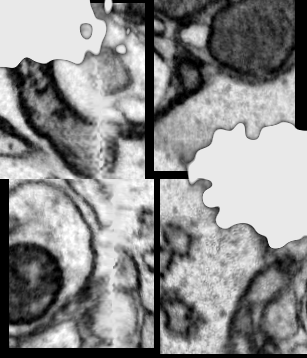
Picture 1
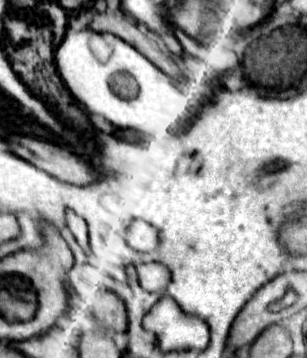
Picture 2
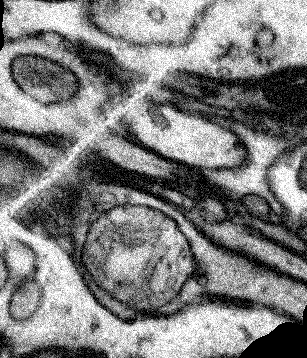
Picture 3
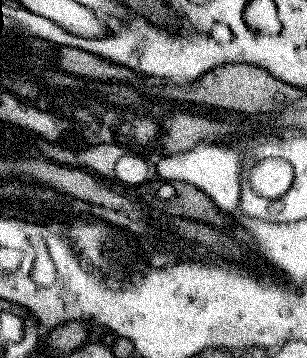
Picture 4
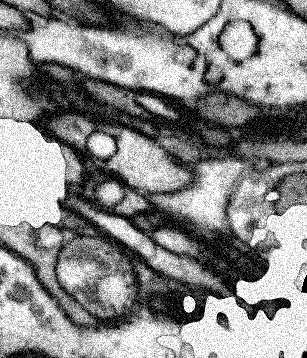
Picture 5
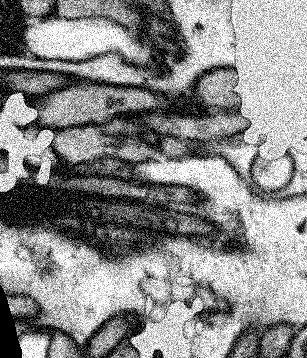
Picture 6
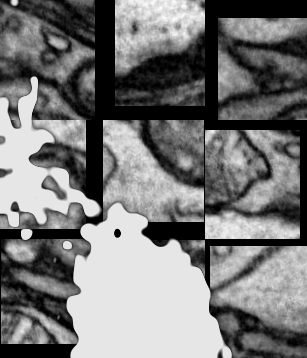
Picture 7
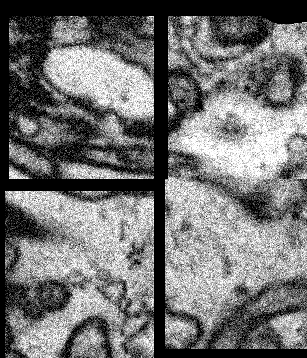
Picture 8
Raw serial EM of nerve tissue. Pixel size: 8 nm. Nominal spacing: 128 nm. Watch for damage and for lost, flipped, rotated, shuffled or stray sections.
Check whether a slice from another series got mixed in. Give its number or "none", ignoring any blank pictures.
none

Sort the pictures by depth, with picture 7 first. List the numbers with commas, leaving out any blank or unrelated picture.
7, 3, 5, 4, 6, 8, 2, 1

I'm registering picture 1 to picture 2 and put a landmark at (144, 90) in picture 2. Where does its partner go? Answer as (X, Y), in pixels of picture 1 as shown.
(124, 68)

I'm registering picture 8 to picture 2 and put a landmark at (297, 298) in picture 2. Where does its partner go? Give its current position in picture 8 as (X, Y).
(294, 299)

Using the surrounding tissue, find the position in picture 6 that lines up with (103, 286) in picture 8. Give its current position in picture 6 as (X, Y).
(136, 251)

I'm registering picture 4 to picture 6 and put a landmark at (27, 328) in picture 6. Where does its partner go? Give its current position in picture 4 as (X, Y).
(4, 302)

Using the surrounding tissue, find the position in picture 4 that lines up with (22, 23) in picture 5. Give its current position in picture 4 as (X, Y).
(44, 0)

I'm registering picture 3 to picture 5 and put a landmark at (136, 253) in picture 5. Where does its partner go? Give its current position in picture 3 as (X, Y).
(179, 231)

